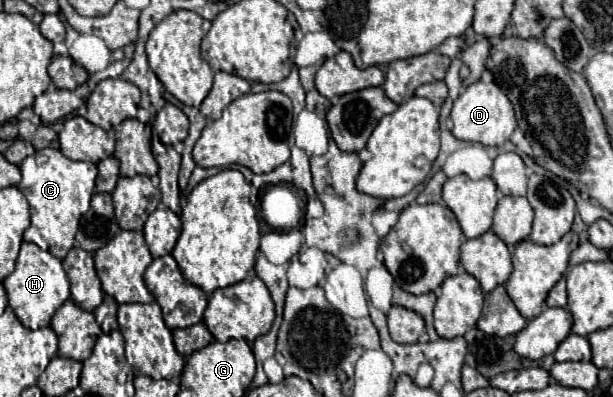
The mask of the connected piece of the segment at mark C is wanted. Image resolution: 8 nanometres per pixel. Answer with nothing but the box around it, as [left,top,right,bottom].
[17,148,97,258]

